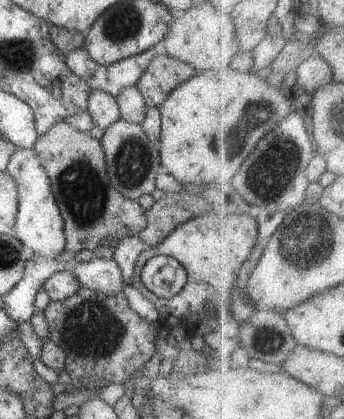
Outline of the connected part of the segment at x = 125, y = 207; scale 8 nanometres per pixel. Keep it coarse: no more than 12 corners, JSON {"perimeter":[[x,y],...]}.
{"perimeter":[[60,121],[33,149],[66,250],[136,236],[146,211],[111,185],[100,141]]}

